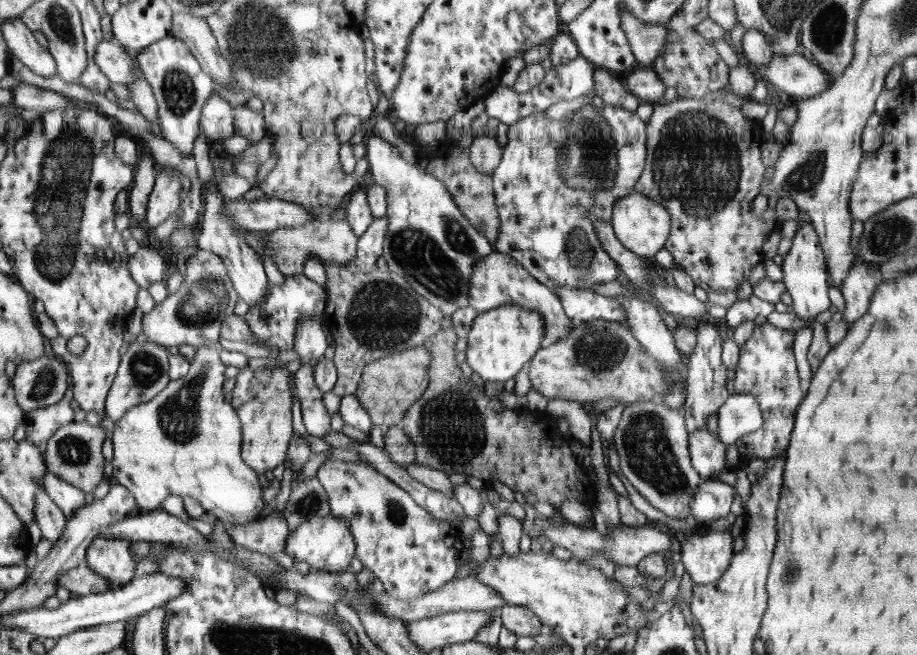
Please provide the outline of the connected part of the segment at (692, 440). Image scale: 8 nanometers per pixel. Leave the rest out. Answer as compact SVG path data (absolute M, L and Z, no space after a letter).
M706 426L688 436L691 465L699 472L702 480L717 478L717 474L727 467L727 445L711 434Z

